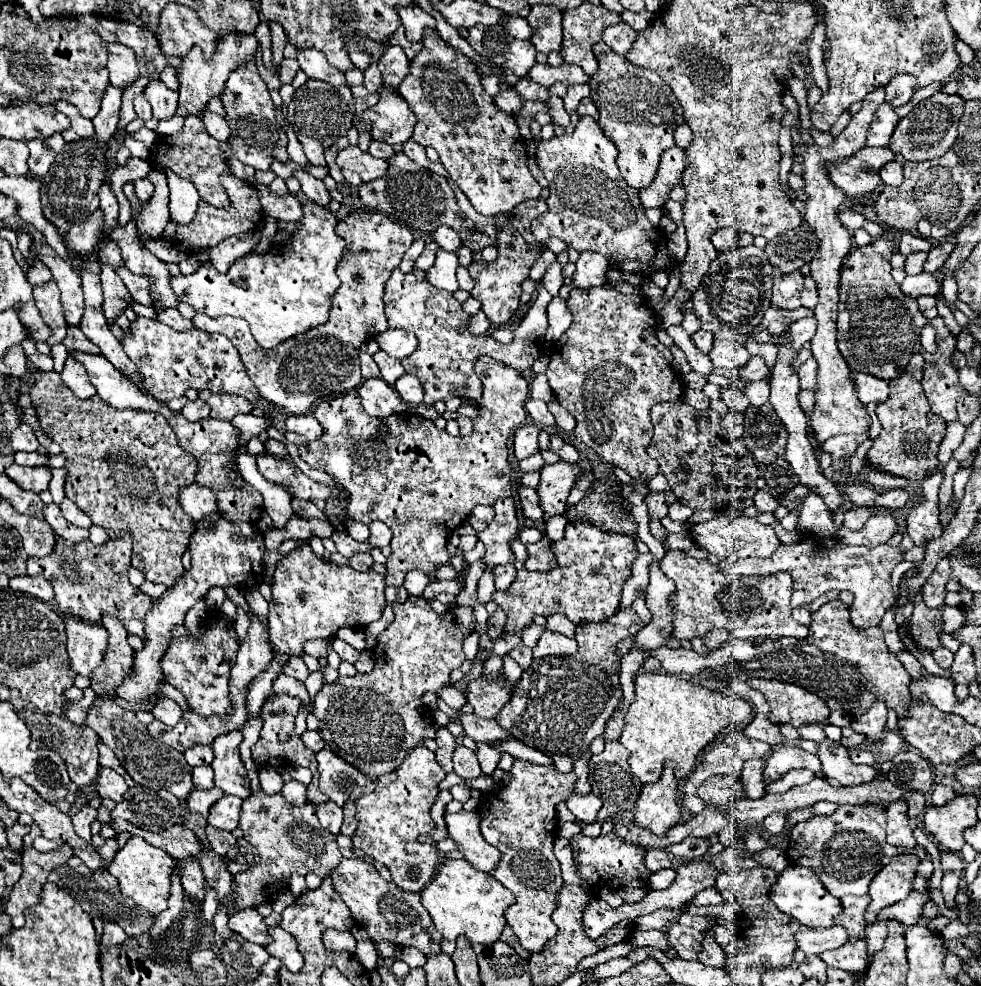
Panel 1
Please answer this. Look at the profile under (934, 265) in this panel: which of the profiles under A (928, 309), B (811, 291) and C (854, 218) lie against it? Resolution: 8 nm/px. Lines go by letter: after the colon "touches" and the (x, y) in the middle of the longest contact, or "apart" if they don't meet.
A: apart
B: apart
C: apart

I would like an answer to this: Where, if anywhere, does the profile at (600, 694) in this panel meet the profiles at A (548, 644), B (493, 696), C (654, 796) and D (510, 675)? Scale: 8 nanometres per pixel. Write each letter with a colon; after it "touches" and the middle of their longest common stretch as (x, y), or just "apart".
A: touches (563, 654)
B: touches (505, 703)
C: apart
D: touches (519, 680)

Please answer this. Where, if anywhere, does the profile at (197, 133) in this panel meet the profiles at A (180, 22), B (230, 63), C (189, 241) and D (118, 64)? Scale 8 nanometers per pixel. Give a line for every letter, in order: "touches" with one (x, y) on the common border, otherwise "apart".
A: apart
B: touches (183, 125)
C: touches (225, 191)
D: apart

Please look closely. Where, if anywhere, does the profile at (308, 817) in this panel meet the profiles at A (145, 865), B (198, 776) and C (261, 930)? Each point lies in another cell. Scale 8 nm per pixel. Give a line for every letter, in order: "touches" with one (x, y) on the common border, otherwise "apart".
A: apart
B: apart
C: touches (245, 907)

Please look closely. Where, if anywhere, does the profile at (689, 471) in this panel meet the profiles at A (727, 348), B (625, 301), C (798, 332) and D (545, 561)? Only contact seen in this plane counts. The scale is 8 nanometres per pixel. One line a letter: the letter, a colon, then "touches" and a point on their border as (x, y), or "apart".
A: apart
B: touches (653, 424)
C: apart
D: apart

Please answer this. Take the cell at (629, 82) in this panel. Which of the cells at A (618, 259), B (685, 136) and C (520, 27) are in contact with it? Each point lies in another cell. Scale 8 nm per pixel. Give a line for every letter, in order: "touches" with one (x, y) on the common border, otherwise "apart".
A: touches (616, 157)
B: touches (673, 133)
C: apart

